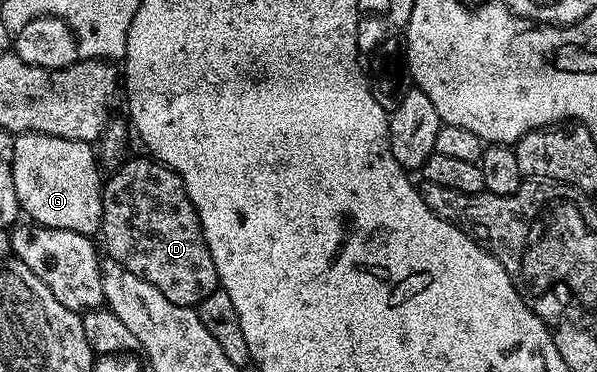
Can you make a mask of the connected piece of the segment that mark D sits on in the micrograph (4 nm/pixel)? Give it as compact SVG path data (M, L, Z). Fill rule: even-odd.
M150 156L142 157L128 157L112 173L116 174L103 183L102 249L105 254L107 249L106 257L110 261L121 264L126 270L133 272L133 276L153 284L153 288L157 288L157 292L161 292L165 300L178 306L198 307L199 302L205 300L205 296L209 296L214 290L220 289L220 285L217 268L205 244L195 205L189 200L183 179L178 174L174 174L169 167Z

